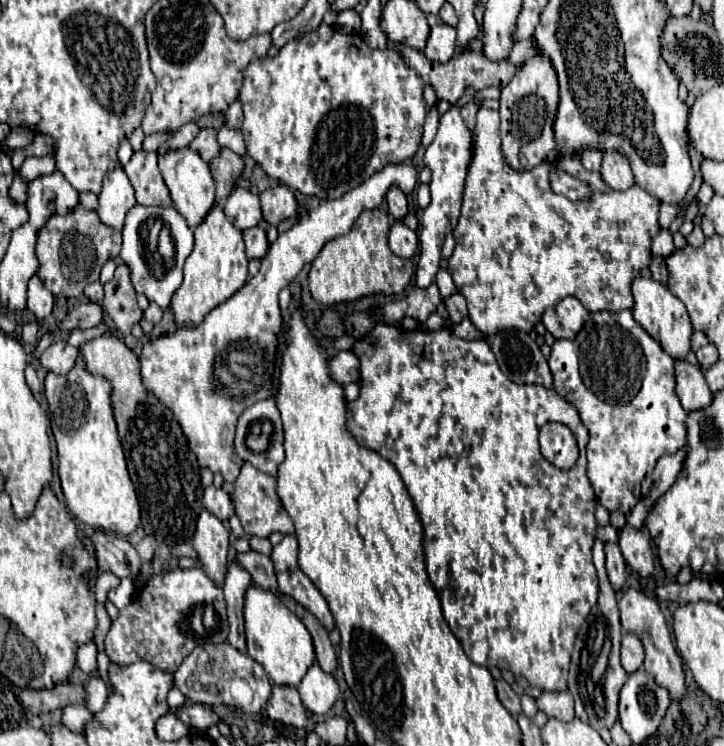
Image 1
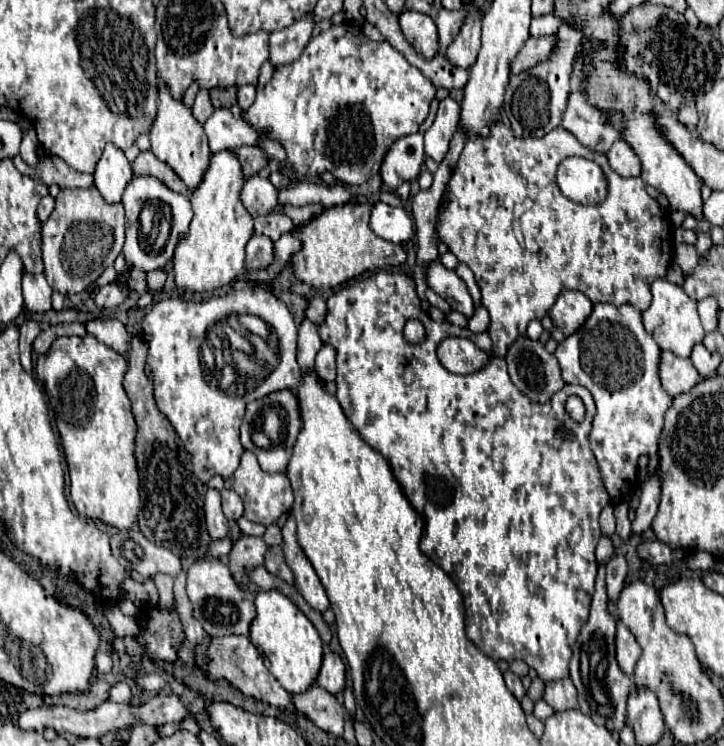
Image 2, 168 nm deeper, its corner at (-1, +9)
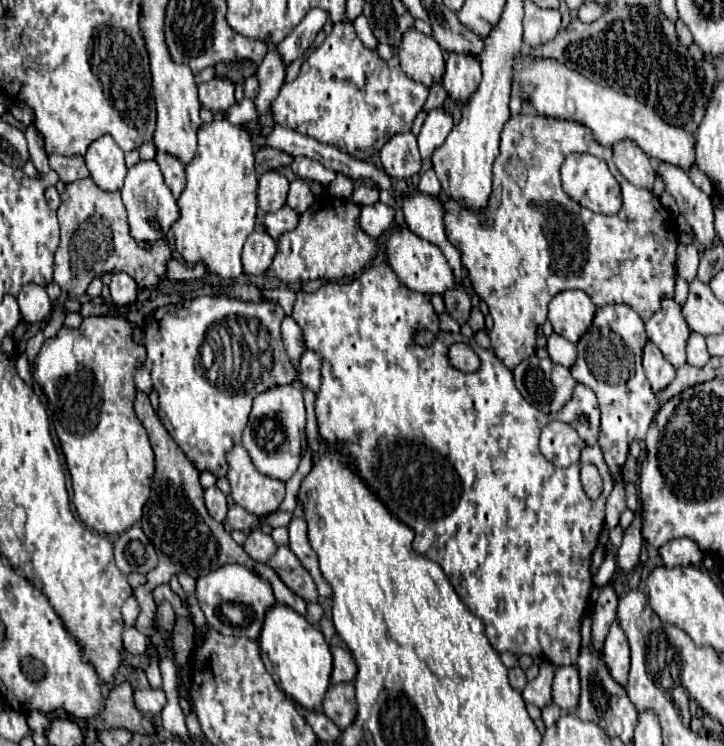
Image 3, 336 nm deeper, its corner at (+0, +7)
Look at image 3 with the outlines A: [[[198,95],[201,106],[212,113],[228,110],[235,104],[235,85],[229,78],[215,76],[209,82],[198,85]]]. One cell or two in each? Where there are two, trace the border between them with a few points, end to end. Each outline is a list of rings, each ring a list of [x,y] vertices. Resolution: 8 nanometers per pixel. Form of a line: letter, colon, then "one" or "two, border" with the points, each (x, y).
A: one

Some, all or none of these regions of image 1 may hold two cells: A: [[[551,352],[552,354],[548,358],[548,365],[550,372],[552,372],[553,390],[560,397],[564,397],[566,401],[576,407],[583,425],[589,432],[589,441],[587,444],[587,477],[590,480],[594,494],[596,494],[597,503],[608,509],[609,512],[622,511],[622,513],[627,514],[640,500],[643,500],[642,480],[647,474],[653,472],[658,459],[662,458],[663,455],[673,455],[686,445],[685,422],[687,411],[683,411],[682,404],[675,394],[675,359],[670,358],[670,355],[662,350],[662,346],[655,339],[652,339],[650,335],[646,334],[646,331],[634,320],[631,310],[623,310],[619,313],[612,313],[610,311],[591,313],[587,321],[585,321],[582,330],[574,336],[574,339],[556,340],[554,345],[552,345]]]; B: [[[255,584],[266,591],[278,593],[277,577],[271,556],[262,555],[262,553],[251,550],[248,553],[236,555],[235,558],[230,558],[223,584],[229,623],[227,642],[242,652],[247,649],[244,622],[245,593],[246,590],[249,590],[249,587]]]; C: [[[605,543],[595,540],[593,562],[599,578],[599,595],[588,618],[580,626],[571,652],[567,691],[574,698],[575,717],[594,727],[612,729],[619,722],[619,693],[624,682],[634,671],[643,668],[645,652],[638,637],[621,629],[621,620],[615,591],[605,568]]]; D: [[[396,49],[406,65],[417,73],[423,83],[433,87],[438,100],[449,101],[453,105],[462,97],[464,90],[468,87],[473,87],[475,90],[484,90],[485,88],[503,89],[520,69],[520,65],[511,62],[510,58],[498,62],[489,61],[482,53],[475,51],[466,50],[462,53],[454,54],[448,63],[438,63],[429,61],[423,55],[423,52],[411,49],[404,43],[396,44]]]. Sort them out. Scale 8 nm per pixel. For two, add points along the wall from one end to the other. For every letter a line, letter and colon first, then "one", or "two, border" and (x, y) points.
A: one
B: two, border (235, 557), (245, 570), (255, 583)
C: two, border (624, 633), (620, 639), (619, 660), (621, 667), (628, 675)
D: one

